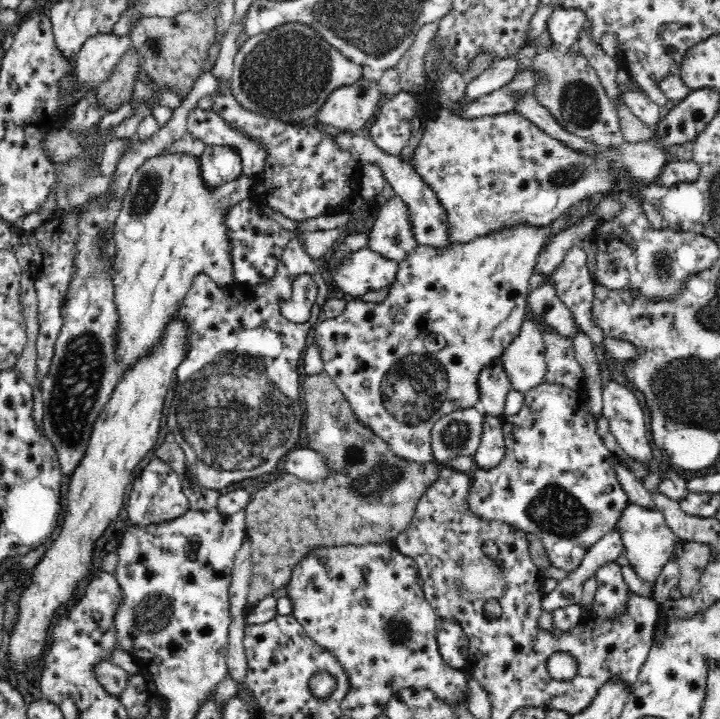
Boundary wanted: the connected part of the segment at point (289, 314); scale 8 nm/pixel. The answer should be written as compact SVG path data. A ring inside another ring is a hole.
M310 275L298 276L294 282L291 301L282 302L280 312L282 316L292 322L306 322L312 311L312 304L316 302L318 296L318 286Z

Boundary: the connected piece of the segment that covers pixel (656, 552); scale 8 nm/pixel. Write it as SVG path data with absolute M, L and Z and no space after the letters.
M630 503L619 518L618 525L629 564L636 569L642 579L656 582L662 568L671 558L675 539L675 534L665 521L665 516L658 510L646 510Z

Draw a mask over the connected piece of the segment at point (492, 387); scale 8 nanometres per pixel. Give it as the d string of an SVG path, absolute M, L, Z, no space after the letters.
M500 360L494 361L484 368L477 379L478 408L482 412L495 417L503 416L506 395L513 389Z

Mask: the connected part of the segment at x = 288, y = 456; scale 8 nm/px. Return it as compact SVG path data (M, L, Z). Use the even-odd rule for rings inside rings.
M294 447L287 450L281 459L286 472L288 472L288 477L295 477L305 481L317 481L324 478L327 473L323 456L308 447Z

